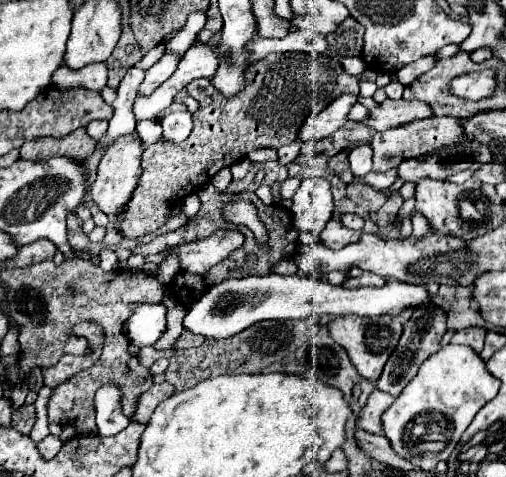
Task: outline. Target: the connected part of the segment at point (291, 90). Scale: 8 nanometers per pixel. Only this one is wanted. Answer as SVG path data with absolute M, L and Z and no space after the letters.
M289 52L289 54L271 54L263 60L251 64L245 70L243 76L245 88L237 92L235 96L227 98L221 94L211 82L207 80L193 80L187 84L189 96L193 96L199 102L199 110L193 112L193 130L187 140L181 144L173 144L165 138L159 138L155 144L147 146L141 156L141 168L143 174L137 182L135 192L131 194L129 202L123 206L123 212L115 218L115 228L125 238L143 238L157 228L161 228L169 220L169 206L179 202L181 198L199 192L211 178L221 170L229 168L231 164L243 160L249 156L251 150L257 148L281 148L285 144L291 144L295 140L295 132L299 130L299 124L307 120L307 116L313 116L315 112L321 112L331 104L331 100L339 98L341 94L359 94L359 78L343 74L343 66L329 56L311 56L303 52Z

